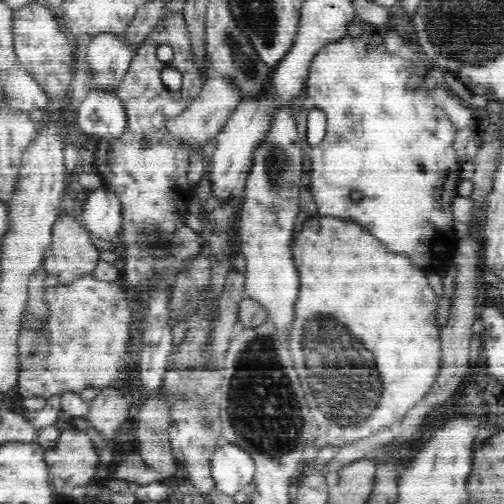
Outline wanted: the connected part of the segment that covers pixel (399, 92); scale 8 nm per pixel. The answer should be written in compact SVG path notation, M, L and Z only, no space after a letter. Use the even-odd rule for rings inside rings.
M370 31L364 32L355 39L350 36L344 36L340 40L329 42L314 55L310 62L306 86L304 87L306 97L300 102L301 109L295 116L295 121L299 138L303 144L307 171L310 175L308 190L315 203L317 214L323 217L331 216L341 220L350 220L352 223L356 222L356 224L368 228L369 234L374 234L378 240L382 240L390 252L408 256L408 260L412 262L412 267L416 267L422 273L422 277L427 280L428 274L438 274L441 269L448 268L451 264L454 264L453 258L457 253L457 246L461 240L455 232L456 229L454 229L454 221L456 220L453 215L453 204L457 196L460 196L458 195L458 190L460 190L460 182L462 182L465 175L463 173L463 163L460 160L458 161L459 158L456 156L456 150L454 149L458 126L450 120L450 117L436 104L436 101L428 92L416 90L410 85L410 72L409 64L399 55L391 54L385 50L383 43L378 44L378 40L374 40L374 36ZM310 110L320 110L326 116L326 133L322 138L322 142L316 144L316 146L311 146L306 141L306 117ZM354 192L360 194L358 202L352 200Z

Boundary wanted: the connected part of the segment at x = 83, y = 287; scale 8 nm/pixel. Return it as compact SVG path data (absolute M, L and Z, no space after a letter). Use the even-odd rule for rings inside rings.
M93 274L82 275L70 284L47 288L50 302L49 332L51 356L45 366L30 360L17 380L18 394L23 398L62 394L64 390L81 392L87 387L102 389L122 370L122 354L128 342L130 290L122 277L112 281L98 280Z

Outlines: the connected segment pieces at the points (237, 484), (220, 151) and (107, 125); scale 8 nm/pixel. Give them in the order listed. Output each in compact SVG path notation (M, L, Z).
M228 442L215 450L211 460L211 473L220 492L235 494L253 482L255 460L242 446Z
M241 102L230 114L228 122L217 134L217 145L213 151L212 163L209 165L209 183L211 195L219 206L229 200L243 202L245 183L250 171L252 152L262 134L266 132L267 117L270 116L270 106L266 102Z
M88 93L80 103L75 126L95 138L120 138L127 129L125 104L117 95Z

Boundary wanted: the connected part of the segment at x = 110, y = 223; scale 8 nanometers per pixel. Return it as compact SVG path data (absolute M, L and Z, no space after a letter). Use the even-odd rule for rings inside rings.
M102 187L91 191L80 222L94 238L117 241L121 236L123 220L122 204L114 192Z

